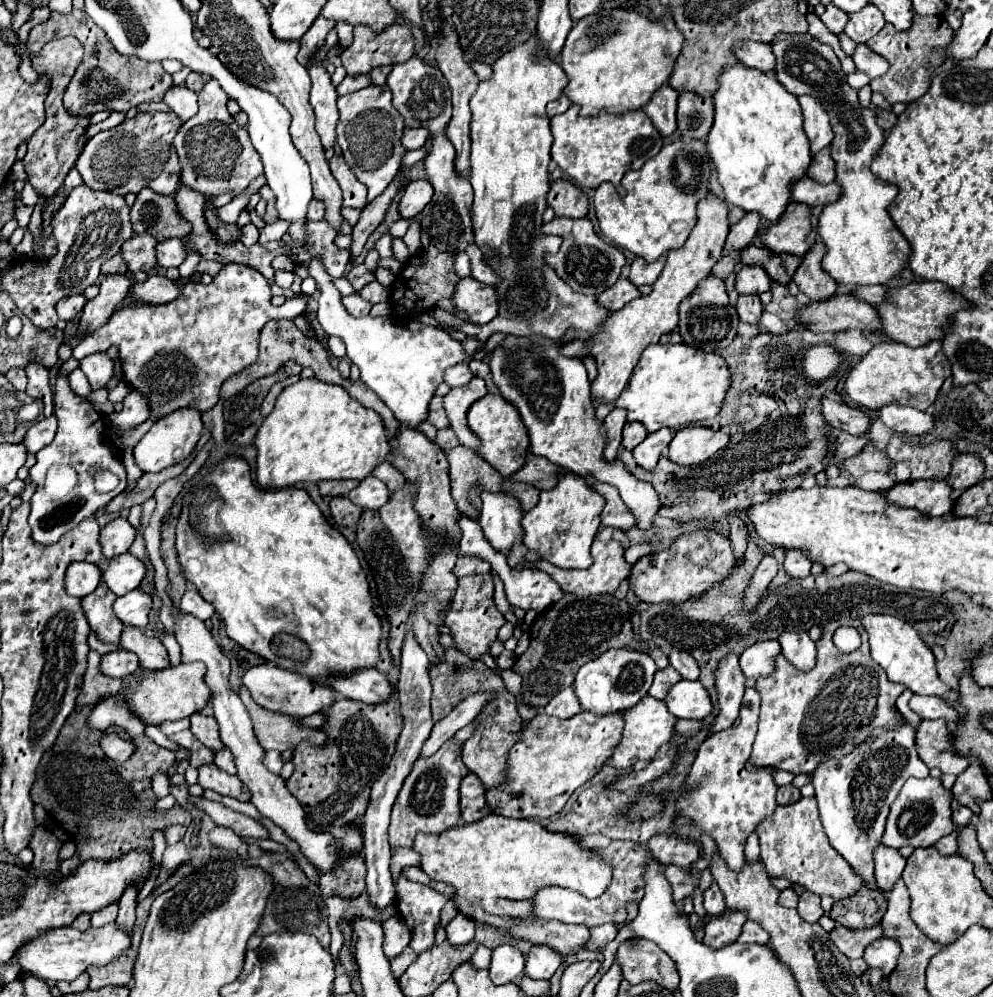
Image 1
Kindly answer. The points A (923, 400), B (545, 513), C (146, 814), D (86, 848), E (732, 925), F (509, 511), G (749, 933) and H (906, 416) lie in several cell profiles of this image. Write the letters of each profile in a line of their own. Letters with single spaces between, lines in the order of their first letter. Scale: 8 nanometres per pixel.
A
B
C D
E
F
G
H

